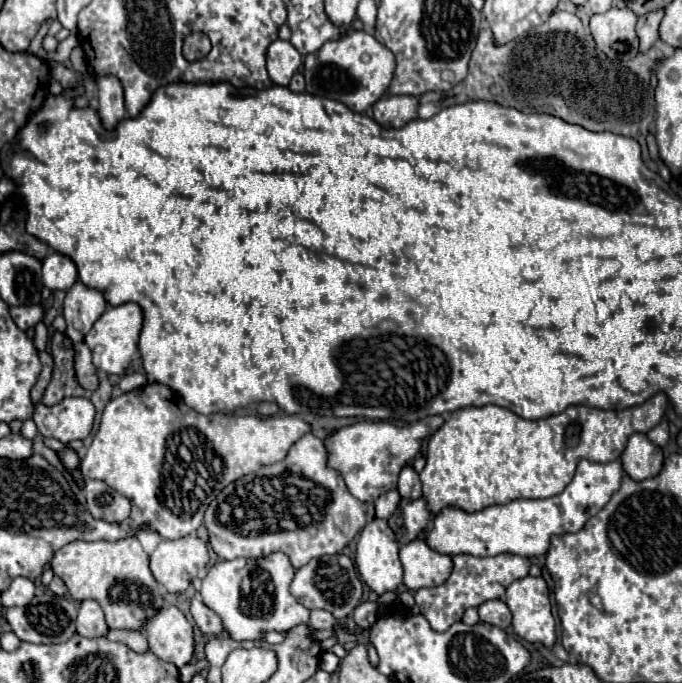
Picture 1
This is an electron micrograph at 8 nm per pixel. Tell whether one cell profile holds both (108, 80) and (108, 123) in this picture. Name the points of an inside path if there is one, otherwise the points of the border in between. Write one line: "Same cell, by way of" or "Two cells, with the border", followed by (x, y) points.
Same cell, by way of (107, 102)

